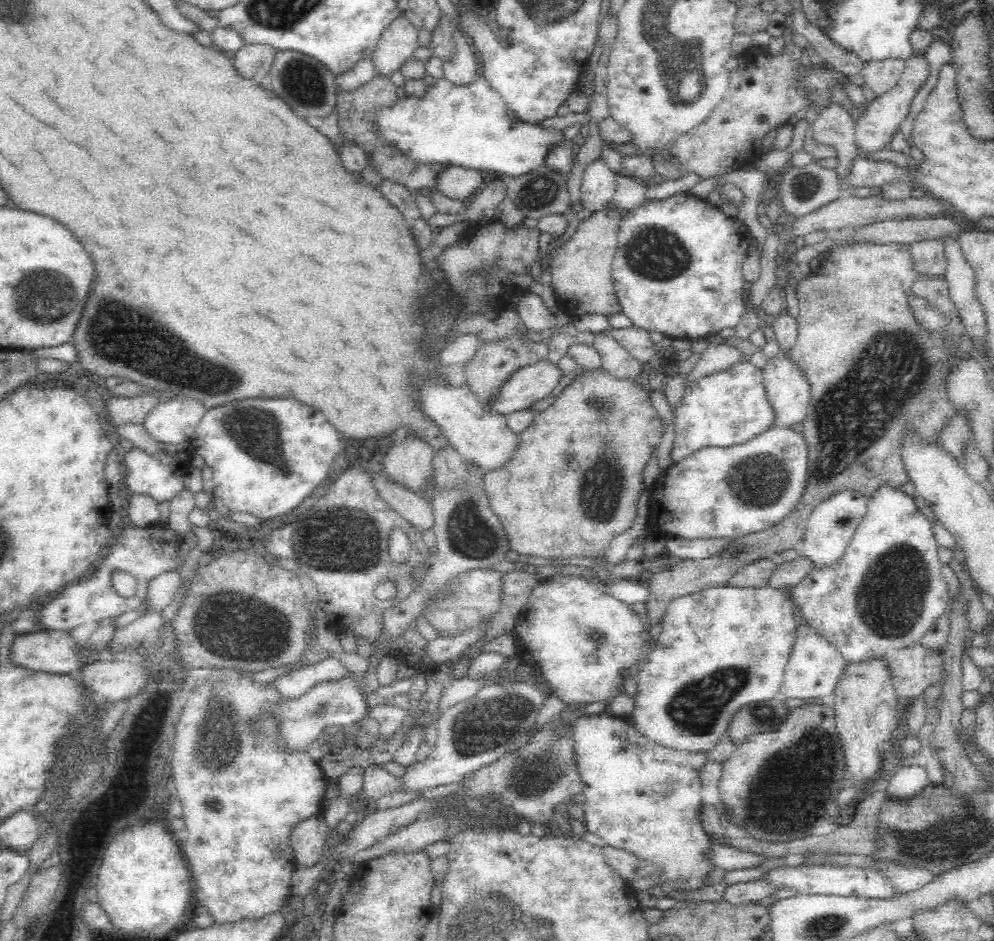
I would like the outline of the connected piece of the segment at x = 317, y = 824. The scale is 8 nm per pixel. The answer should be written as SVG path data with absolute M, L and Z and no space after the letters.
M322 815L314 816L298 824L292 837L292 848L297 864L306 868L314 868L322 861L327 848L326 837Z

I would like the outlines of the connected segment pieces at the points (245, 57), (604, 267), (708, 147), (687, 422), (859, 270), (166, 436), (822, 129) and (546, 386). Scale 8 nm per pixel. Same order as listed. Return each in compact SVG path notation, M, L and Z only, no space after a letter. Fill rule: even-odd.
M245 43L235 52L235 66L245 78L263 83L278 51L270 43Z
M610 207L607 210L593 213L587 220L580 221L574 234L559 248L554 250L552 258L552 286L558 299L564 300L562 306L576 308L576 314L603 314L614 316L624 313L622 303L618 301L613 285L611 266L618 248L618 232L623 220L623 211Z
M796 43L785 44L780 52L772 52L768 48L754 50L754 58L742 58L742 66L737 66L737 70L728 76L728 84L724 96L720 102L714 106L714 110L700 123L678 138L668 142L668 148L672 154L680 159L681 165L688 169L688 172L695 172L698 175L709 177L715 174L726 172L728 169L740 169L746 165L752 166L754 162L760 160L763 155L762 144L764 138L779 130L792 120L797 112L806 108L804 95L796 91L794 87L794 68L798 66L801 52Z
M738 361L724 370L686 385L684 396L674 405L675 462L706 447L741 446L778 426L778 409L768 397L762 368L752 361Z
M858 239L838 249L827 252L820 258L819 266L815 273L801 277L801 281L797 288L797 297L799 300L797 308L798 336L789 347L784 347L784 350L781 350L780 354L784 357L794 359L794 361L798 361L798 363L802 365L802 369L806 371L806 375L810 377L810 383L812 383L808 414L806 418L802 420L802 432L804 432L804 437L806 437L808 448L810 449L810 472L806 492L804 492L802 500L798 502L798 506L794 508L788 516L785 516L780 523L776 524L776 526L772 526L760 532L754 532L744 537L738 537L736 543L731 548L711 558L678 560L677 563L668 566L663 572L648 574L644 582L646 582L646 585L650 588L646 606L648 606L649 617L652 624L656 623L665 615L670 604L672 604L674 600L678 600L678 598L688 596L694 592L702 592L713 587L727 586L729 579L734 576L741 567L754 563L756 560L767 559L771 557L772 554L782 553L787 549L800 550L806 534L806 525L812 511L826 497L832 496L840 489L858 489L858 491L869 497L874 492L874 489L884 481L892 481L894 485L900 486L908 482L908 480L910 480L910 473L908 472L908 467L906 467L906 461L904 461L906 440L908 440L908 438L917 438L919 442L923 442L926 446L936 444L940 428L942 428L944 421L955 410L954 403L952 403L952 399L950 399L950 395L948 395L948 378L950 378L950 374L956 370L956 366L958 366L960 362L973 358L976 344L974 344L972 336L970 336L968 329L966 329L966 323L964 323L964 319L962 319L962 315L960 315L958 305L954 303L954 299L952 299L952 295L950 295L950 287L948 279L946 278L946 273L930 275L930 273L918 271L916 265L914 265L914 251L912 251L911 244L898 244L897 242L878 243L878 241ZM916 298L925 300L925 304L932 310L929 316L934 316L937 312L943 323L937 327L930 327L930 325L922 323L922 321L918 319L914 307L912 307L912 303Z
M166 394L143 423L154 440L176 444L191 439L206 409L200 400Z
M837 104L832 109L818 115L813 127L810 128L807 144L816 146L830 146L838 152L840 160L840 178L850 179L852 166L859 158L857 146L857 130L855 117L849 116Z
M547 358L529 363L512 376L512 380L502 390L494 412L508 413L530 407L538 400L550 396L554 388L564 378L560 364Z

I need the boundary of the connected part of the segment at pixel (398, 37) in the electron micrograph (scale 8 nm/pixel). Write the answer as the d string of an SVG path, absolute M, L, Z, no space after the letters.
M399 16L382 33L382 36L370 55L374 73L378 77L390 79L391 75L413 57L418 46L418 30L406 17Z

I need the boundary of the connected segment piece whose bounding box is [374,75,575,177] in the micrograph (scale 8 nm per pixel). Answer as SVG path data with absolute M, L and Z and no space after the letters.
M440 75L437 84L430 87L429 94L423 100L412 99L402 94L401 99L392 109L382 110L378 114L378 120L374 118L374 122L376 121L381 124L387 139L396 142L398 147L402 147L414 159L450 163L451 166L472 166L484 170L493 177L499 173L513 177L526 174L545 165L548 156L555 151L575 147L573 140L562 130L522 124L508 118L504 103L484 77L478 77L471 86L460 88Z

